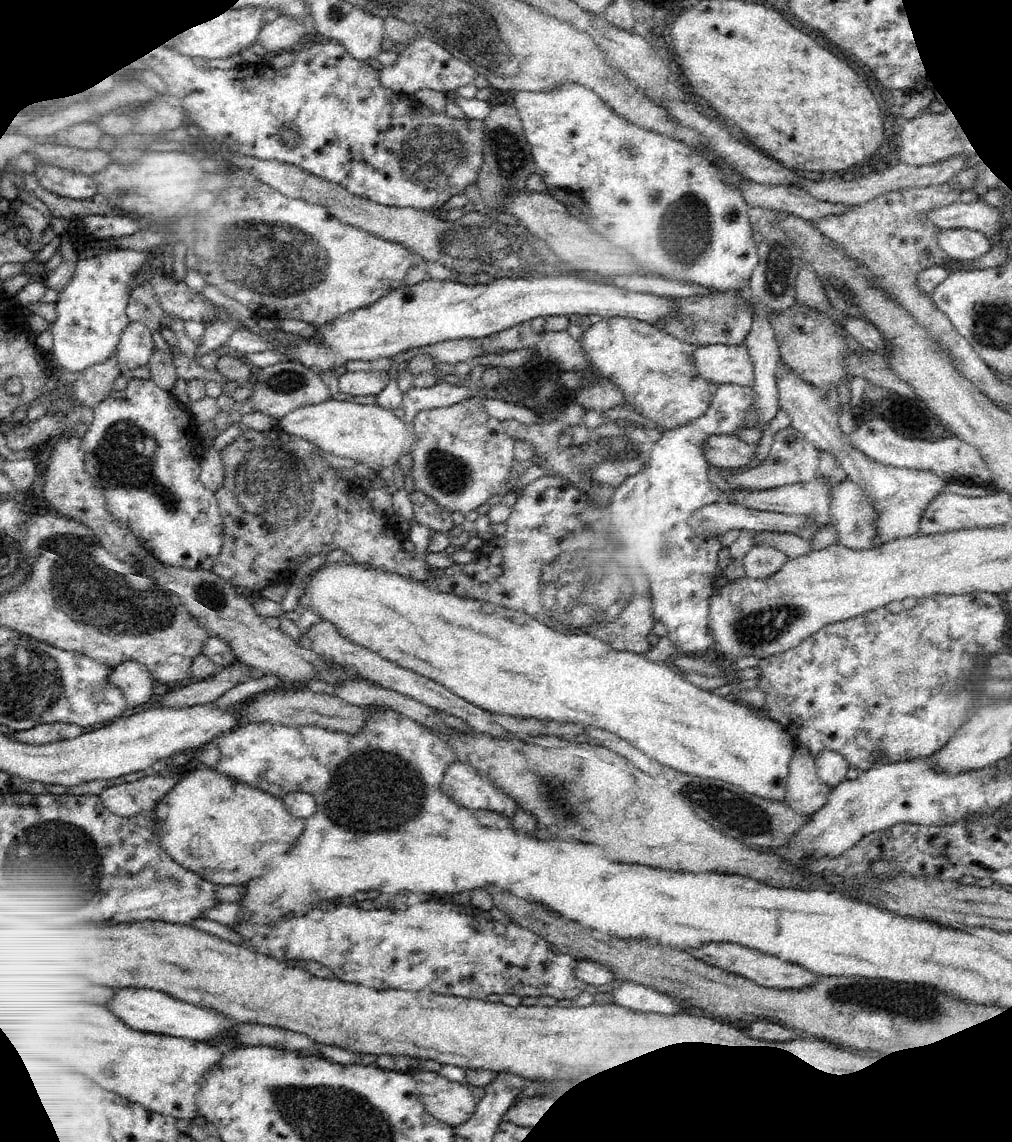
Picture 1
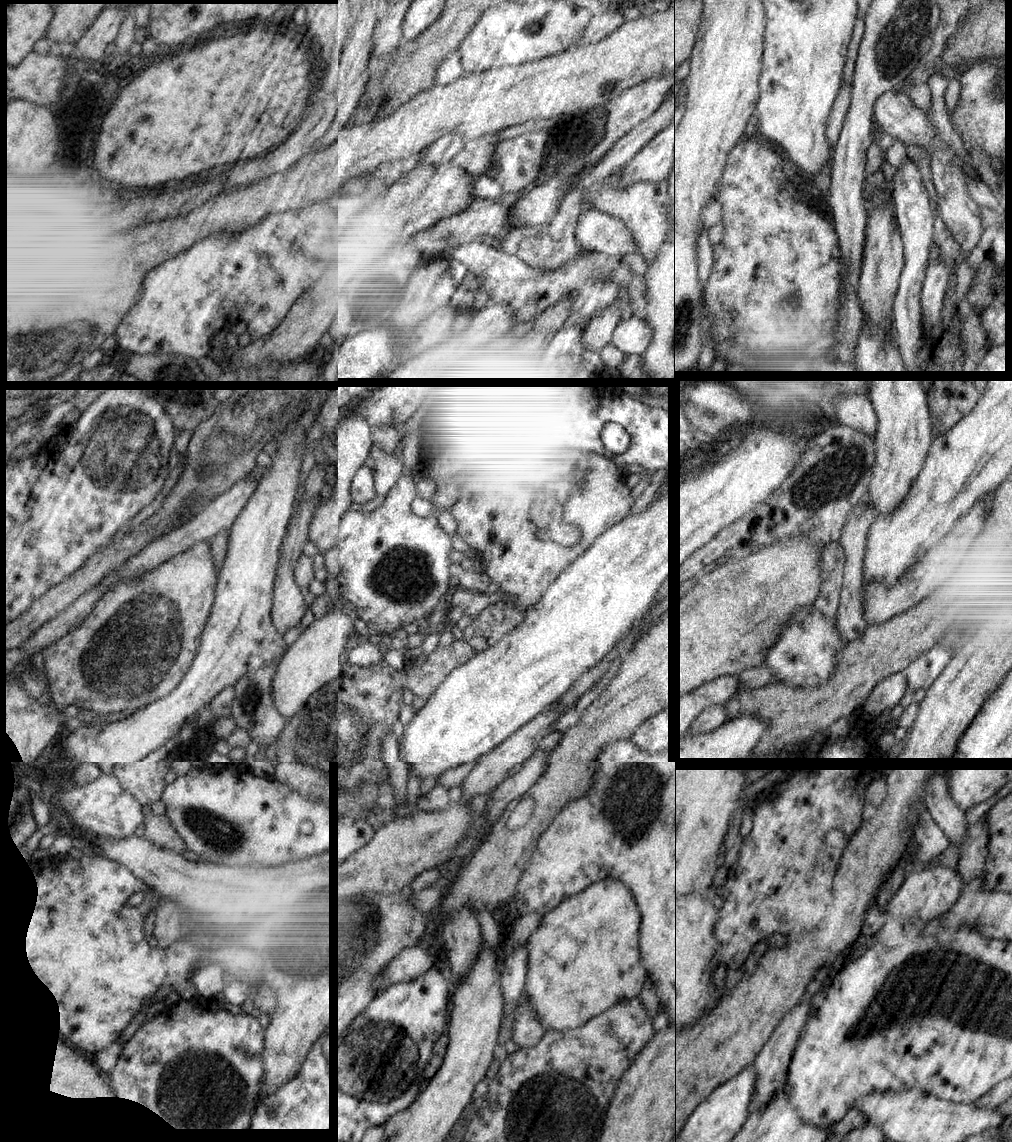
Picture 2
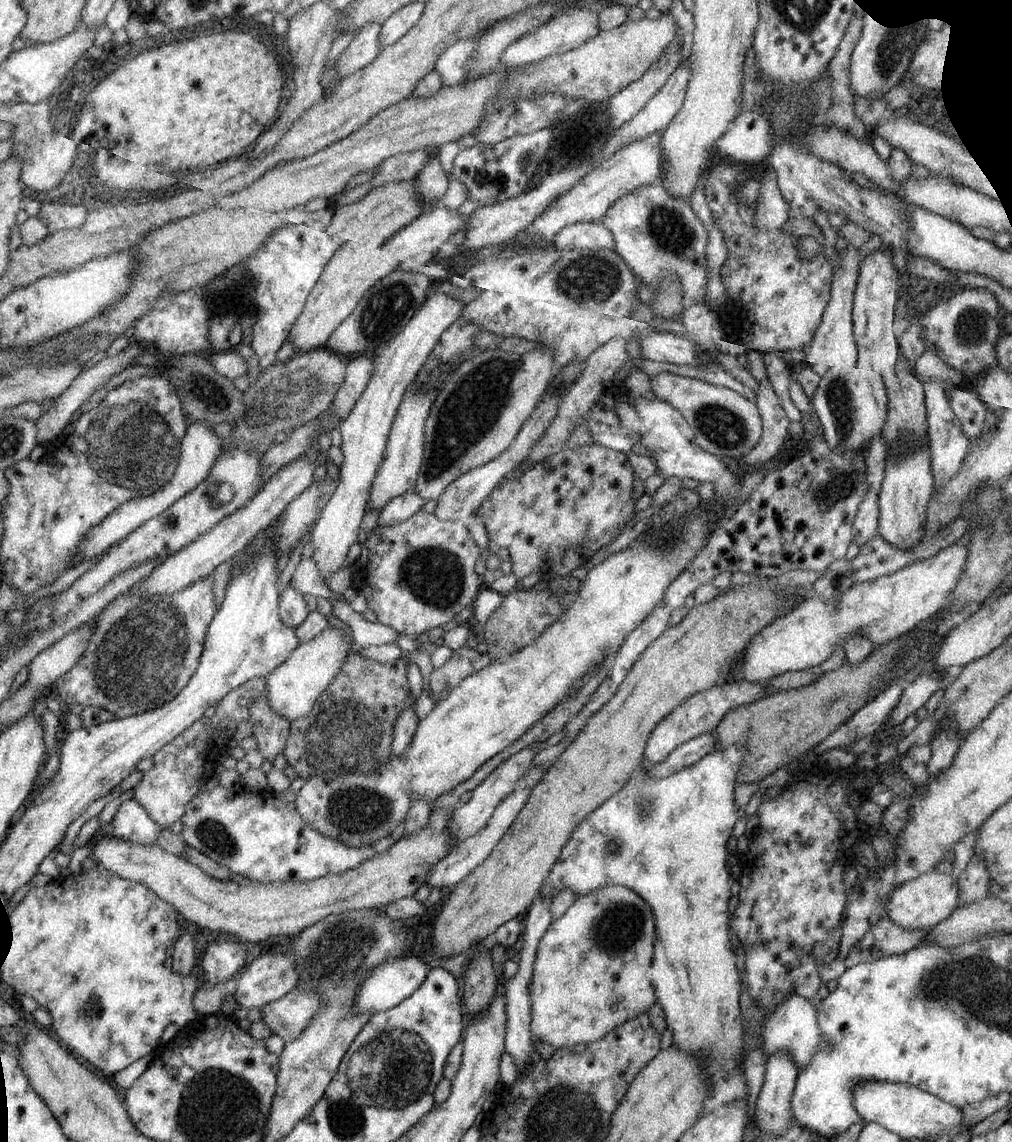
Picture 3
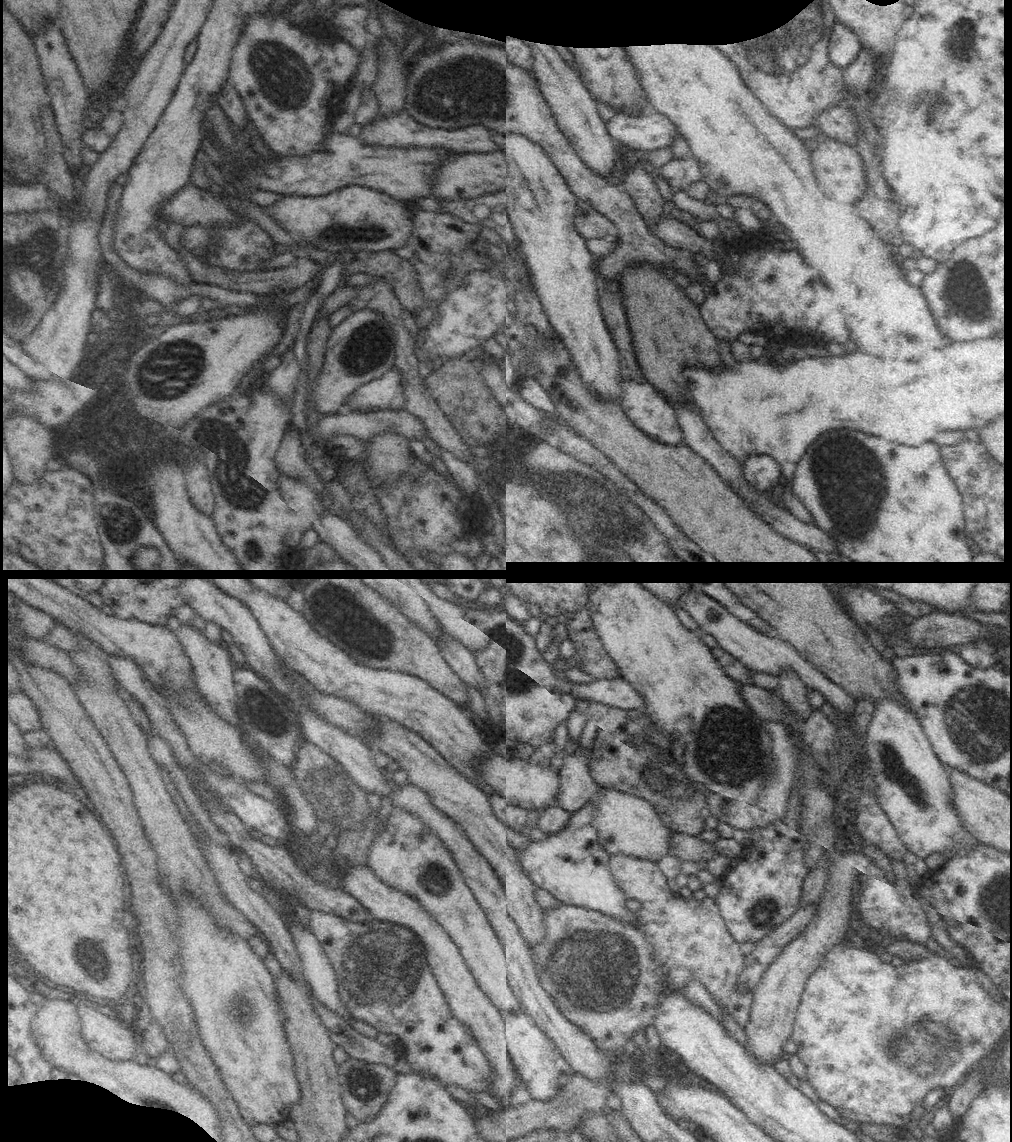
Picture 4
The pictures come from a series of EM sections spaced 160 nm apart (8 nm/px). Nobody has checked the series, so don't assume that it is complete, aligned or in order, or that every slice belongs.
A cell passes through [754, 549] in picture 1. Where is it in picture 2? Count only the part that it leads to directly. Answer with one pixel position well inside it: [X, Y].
[634, 338]

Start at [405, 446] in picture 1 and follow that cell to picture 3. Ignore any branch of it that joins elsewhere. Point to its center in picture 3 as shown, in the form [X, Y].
[292, 690]

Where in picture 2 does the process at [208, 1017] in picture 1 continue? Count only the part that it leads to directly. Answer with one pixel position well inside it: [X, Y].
[714, 1124]

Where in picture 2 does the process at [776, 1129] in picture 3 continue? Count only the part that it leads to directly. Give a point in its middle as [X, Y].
[771, 1068]

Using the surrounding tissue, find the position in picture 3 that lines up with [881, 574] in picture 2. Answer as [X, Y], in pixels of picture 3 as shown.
[889, 582]

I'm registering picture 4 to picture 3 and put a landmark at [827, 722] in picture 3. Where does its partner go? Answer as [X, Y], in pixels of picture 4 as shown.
[645, 252]

